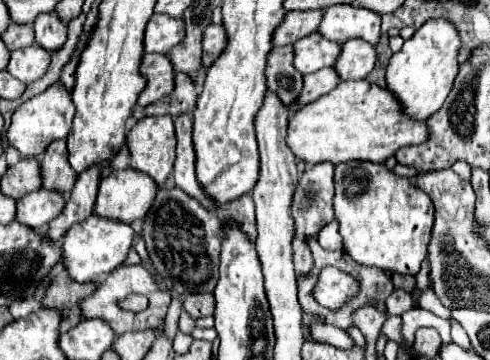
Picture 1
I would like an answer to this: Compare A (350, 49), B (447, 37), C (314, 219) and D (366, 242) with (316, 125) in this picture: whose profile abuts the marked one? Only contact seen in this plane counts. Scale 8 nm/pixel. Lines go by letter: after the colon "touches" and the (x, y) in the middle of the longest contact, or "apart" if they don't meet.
A: touches (353, 79)
B: touches (401, 108)
C: touches (321, 162)
D: touches (359, 160)

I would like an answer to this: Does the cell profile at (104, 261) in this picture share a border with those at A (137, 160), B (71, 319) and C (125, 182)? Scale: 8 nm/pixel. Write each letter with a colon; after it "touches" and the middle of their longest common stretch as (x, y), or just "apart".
A: apart
B: touches (78, 281)
C: touches (110, 220)

